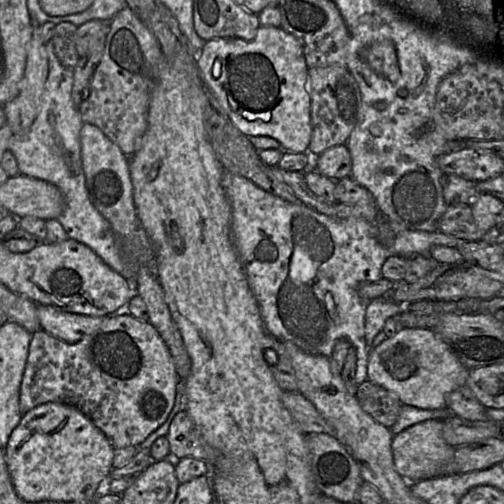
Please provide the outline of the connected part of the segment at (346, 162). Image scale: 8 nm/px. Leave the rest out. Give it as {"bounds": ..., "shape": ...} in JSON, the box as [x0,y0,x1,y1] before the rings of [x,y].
{"bounds":[311,144,352,181],"shape":[[[345,144],[325,150],[311,164],[321,175],[335,181],[348,177],[352,167],[351,156]]]}

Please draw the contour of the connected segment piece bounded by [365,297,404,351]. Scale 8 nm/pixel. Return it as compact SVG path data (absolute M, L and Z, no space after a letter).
M388 297L375 298L368 302L365 310L365 342L370 351L386 339L382 331L385 321L399 314L404 304L398 304Z

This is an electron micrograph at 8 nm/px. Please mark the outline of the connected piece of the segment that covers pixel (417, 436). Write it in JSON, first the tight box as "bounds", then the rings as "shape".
{"bounds":[392,419,455,483],"shape":[[[428,419],[393,435],[392,454],[397,472],[407,481],[415,483],[442,476],[444,467],[452,459],[455,448],[442,436],[443,420]]]}

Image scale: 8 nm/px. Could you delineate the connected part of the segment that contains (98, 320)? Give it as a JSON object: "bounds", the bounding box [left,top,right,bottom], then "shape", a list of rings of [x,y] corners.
{"bounds":[37,305,107,343],"shape":[[[37,305],[41,329],[67,343],[75,343],[101,327],[107,316],[89,316]]]}

